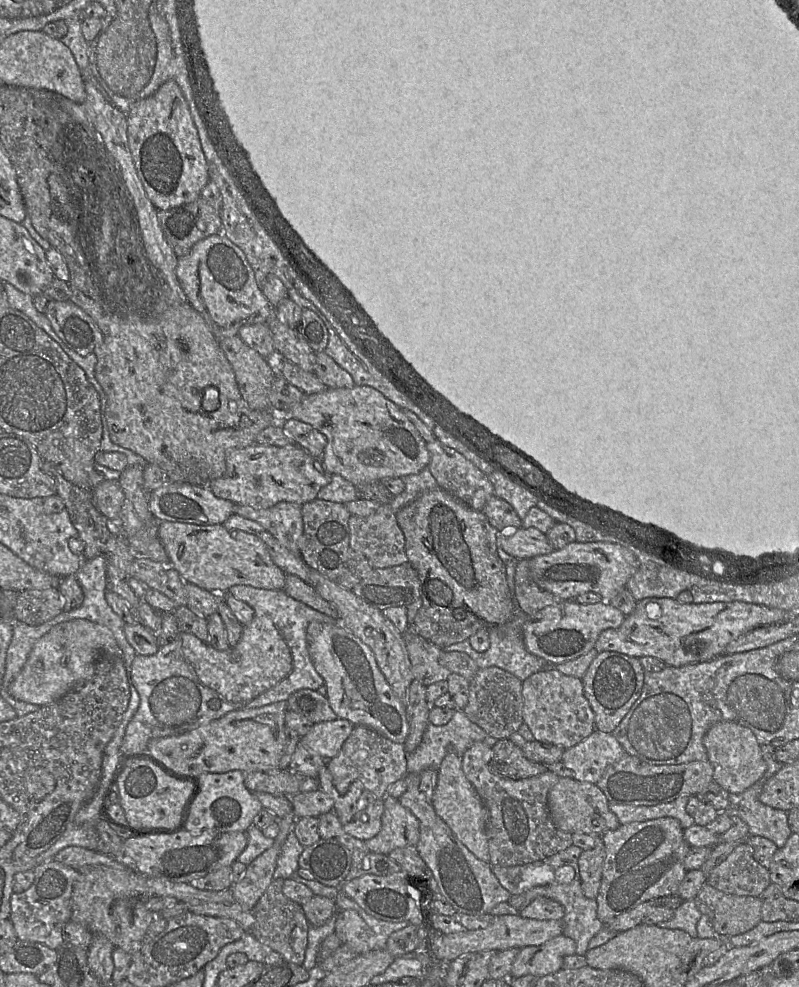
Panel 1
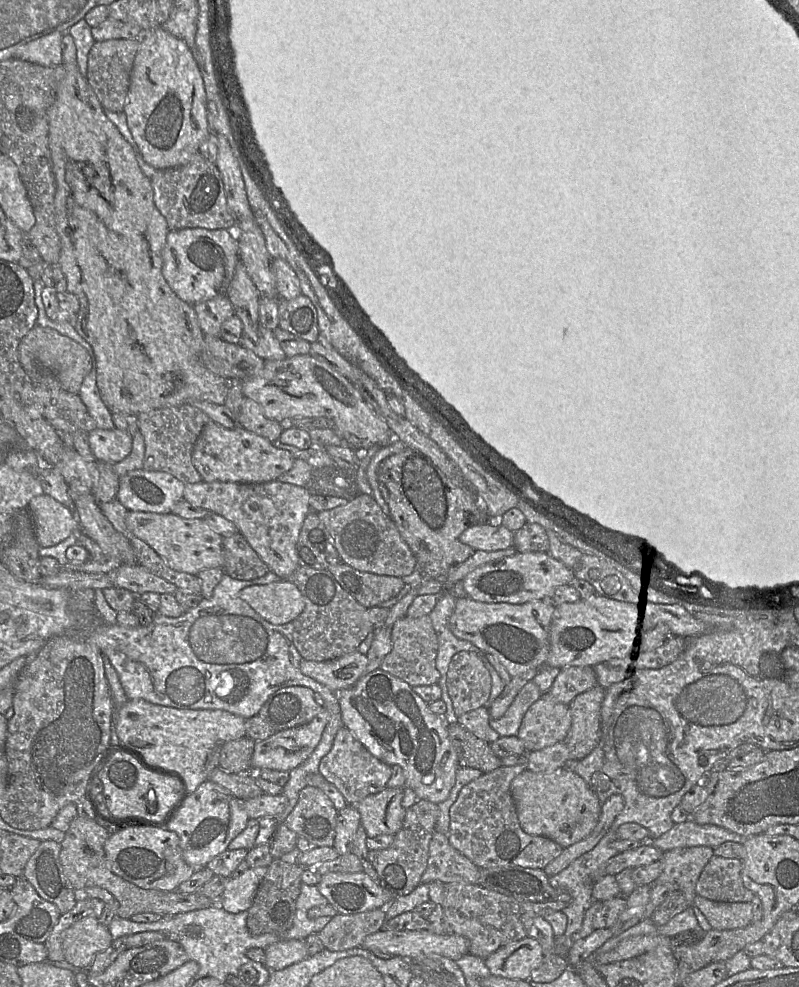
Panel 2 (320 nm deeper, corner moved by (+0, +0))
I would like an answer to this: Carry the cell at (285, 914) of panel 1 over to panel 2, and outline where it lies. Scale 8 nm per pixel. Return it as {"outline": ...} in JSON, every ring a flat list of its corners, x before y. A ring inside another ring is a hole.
{"outline":[[273,859,256,891,253,903,247,910,247,929,253,936,267,933,284,933,291,928,295,913,296,901,302,884,301,875,306,867,290,864,281,859]]}

